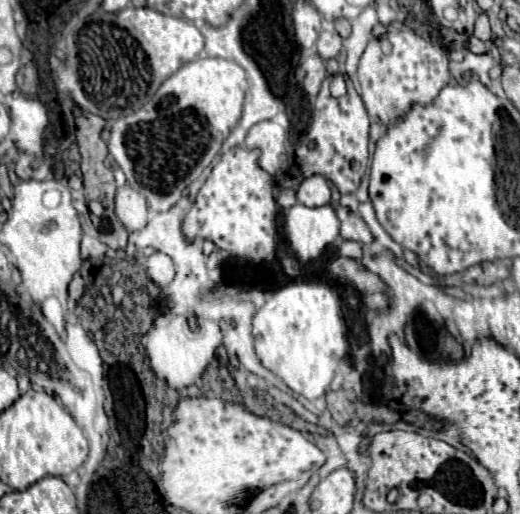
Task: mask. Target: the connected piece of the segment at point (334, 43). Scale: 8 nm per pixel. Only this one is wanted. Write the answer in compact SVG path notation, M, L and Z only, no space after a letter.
M321 31L319 39L317 39L317 53L323 59L337 57L341 47L343 47L343 39L339 37L339 33L335 33L335 31Z

